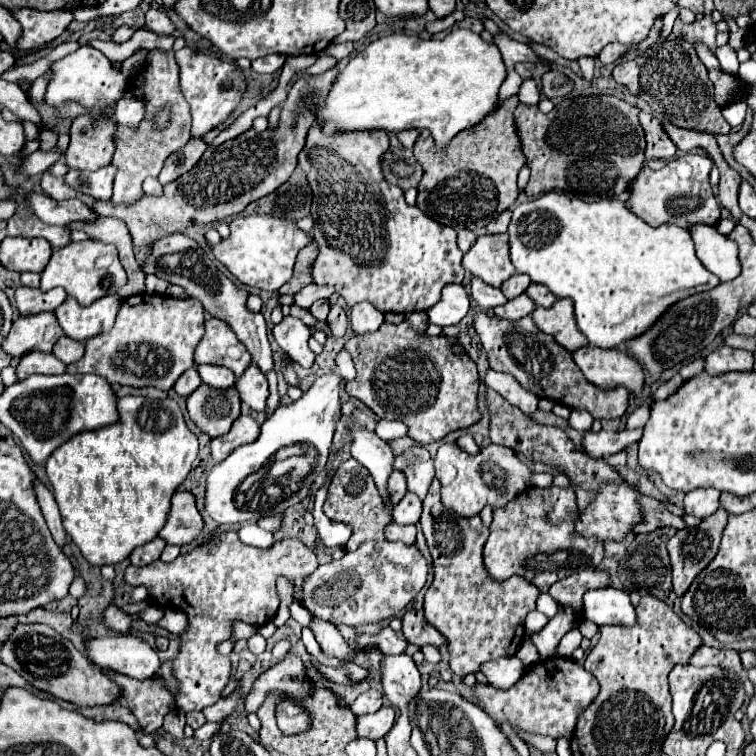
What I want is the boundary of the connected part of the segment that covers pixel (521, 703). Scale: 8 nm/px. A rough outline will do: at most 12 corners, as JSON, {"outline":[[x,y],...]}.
{"outline":[[575,660],[531,666],[511,690],[477,684],[497,724],[573,734],[599,682]]}

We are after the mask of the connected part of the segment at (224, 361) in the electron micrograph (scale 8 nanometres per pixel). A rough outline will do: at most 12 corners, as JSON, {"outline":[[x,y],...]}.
{"outline":[[221,318],[205,322],[193,360],[219,364],[239,378],[251,354]]}

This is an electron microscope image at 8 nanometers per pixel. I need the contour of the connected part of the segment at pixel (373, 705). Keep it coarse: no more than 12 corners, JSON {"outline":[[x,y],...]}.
{"outline":[[367,690],[351,704],[353,714],[377,712],[381,692]]}

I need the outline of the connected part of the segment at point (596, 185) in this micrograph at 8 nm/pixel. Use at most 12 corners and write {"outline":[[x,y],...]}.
{"outline":[[615,96],[519,104],[525,194],[625,192],[645,160]]}

